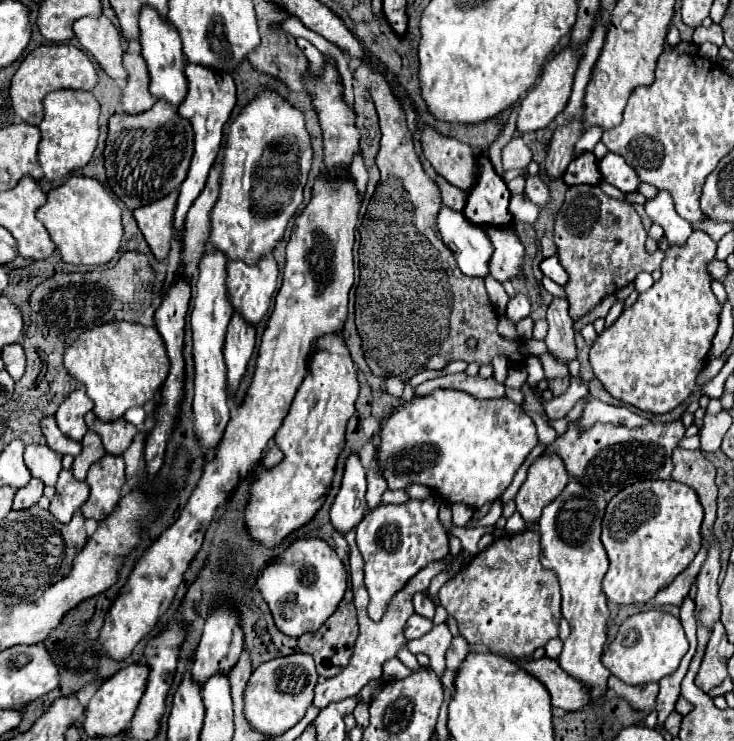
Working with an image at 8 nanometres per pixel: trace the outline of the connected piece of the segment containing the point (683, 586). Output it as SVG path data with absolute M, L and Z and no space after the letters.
M699 550L699 554L693 558L693 562L687 566L685 572L681 572L667 588L663 588L655 598L653 604L673 604L673 606L681 606L683 598L689 594L691 584L695 582L695 576L699 572L699 564L703 564L703 550Z

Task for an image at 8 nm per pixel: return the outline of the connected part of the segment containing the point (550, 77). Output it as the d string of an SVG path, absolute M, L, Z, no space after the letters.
M565 46L561 52L557 52L545 66L543 66L543 74L541 80L535 84L535 88L531 92L527 92L527 96L521 100L521 110L517 116L517 132L527 134L533 130L541 130L545 128L557 114L563 112L563 108L567 106L567 100L571 96L571 86L573 86L573 76L575 70L579 66L579 60L583 58L583 48L571 48Z

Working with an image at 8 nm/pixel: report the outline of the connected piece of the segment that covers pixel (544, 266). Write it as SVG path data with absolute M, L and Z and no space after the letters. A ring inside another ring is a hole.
M557 256L545 258L545 260L541 262L541 270L543 270L543 274L545 274L545 276L549 276L549 278L551 278L553 282L557 282L559 286L565 286L565 284L567 284L567 280L569 280L569 276L567 276L565 268L561 268L561 264L559 264L559 258L557 258Z

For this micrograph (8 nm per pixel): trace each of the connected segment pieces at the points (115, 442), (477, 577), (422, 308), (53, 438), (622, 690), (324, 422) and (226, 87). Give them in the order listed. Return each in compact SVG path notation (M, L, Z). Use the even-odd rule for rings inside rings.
M87 412L85 422L87 422L89 430L93 430L101 436L105 452L115 454L115 456L123 454L129 448L133 436L137 434L137 428L133 424L129 424L125 418L119 418L113 422L101 422L93 412Z
M533 530L519 532L515 536L501 536L493 540L483 552L479 552L461 574L451 578L441 586L439 598L449 616L457 620L459 634L469 644L485 646L491 652L503 654L507 658L525 658L531 656L537 648L543 648L551 638L559 636L559 620L561 620L561 594L555 572L547 570L539 562L541 546L539 534Z
M365 62L361 64L357 70L355 70L355 78L367 86L367 90L371 92L373 96L373 102L375 102L375 108L377 108L377 114L379 114L379 126L381 126L381 146L379 146L379 152L375 156L375 164L381 172L381 180L375 188L375 194L367 206L367 212L361 220L361 226L359 226L359 236L361 236L361 244L359 244L359 260L361 260L361 278L359 278L359 284L357 284L357 292L355 292L355 322L357 322L357 330L359 330L359 336L363 340L363 352L365 352L365 360L371 368L371 372L375 376L401 376L401 378L409 378L421 370L427 370L427 368L435 368L435 370L441 370L445 368L451 360L455 360L459 356L459 360L467 360L467 362L479 362L479 364L489 364L491 358L495 354L503 354L507 356L513 364L519 364L521 356L519 356L519 342L507 342L505 338L501 338L497 334L497 312L495 308L489 304L489 298L487 298L487 290L485 290L485 284L483 280L475 280L475 278L469 278L469 276L463 276L455 264L455 258L451 256L449 248L443 244L443 240L439 240L439 232L437 232L437 214L441 210L441 194L439 194L439 188L437 184L425 174L425 170L421 168L421 162L419 162L419 156L415 152L415 146L413 146L413 136L411 136L411 130L407 126L407 118L405 118L405 112L399 104L399 98L395 96L391 84L387 82L387 76L383 76L385 72L381 72L381 68L377 68L375 64L371 62ZM467 338L477 338L477 346L475 348L467 348Z
M47 416L41 420L41 428L43 428L43 436L47 440L47 446L59 454L71 454L71 456L77 456L81 452L81 442L77 440L71 440L67 438L53 416Z
M609 676L607 686L609 686L609 690L615 690L615 694L619 694L627 702L631 702L631 706L635 706L637 710L643 710L649 714L655 708L655 698L659 692L657 682L649 682L649 684L641 684L641 686L627 686L619 678Z
M341 334L319 338L309 360L309 374L275 434L275 444L283 452L283 460L257 474L249 490L243 518L251 540L265 548L275 548L291 532L313 520L329 494L327 490L333 482L337 458L345 446L345 428L355 412L357 394L357 368Z
M185 64L185 78L187 78L187 94L185 100L179 104L179 114L187 120L191 120L191 126L195 130L195 154L191 160L191 168L189 174L185 178L185 182L181 184L181 192L179 192L179 200L177 200L177 210L175 210L175 228L181 232L183 230L183 220L187 214L187 208L191 208L191 204L195 202L195 198L199 196L199 192L205 186L209 168L219 152L221 146L221 138L223 138L223 126L231 116L231 110L235 106L235 82L231 78L231 74L227 72L215 72L211 68L203 68L199 64Z

